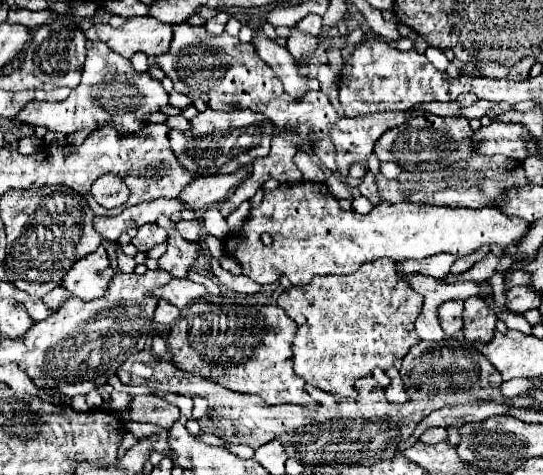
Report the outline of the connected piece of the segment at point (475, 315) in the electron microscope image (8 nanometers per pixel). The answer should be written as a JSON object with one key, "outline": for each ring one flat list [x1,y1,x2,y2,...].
{"outline":[[472,296,464,302,464,340,466,342,490,342,496,332,496,314,488,304]]}

